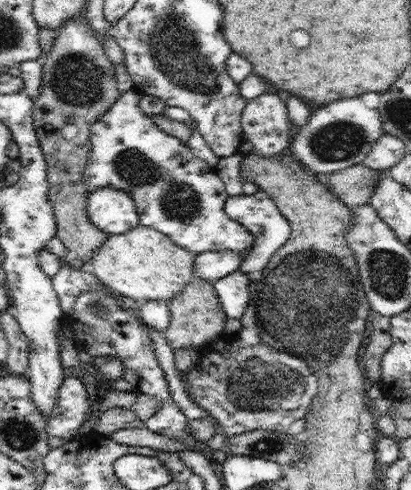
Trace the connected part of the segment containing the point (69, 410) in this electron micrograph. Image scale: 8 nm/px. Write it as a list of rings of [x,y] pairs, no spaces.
[[[68,378],[58,391],[58,402],[53,412],[46,416],[49,436],[74,438],[78,428],[90,416],[91,408],[85,385],[78,379]]]

